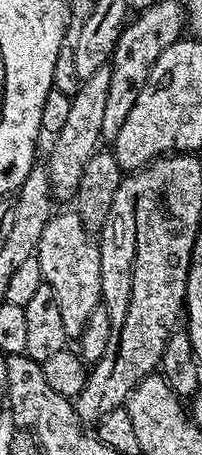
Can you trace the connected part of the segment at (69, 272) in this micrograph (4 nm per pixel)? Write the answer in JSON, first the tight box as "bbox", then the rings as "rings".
{"bbox":[35,209,102,340],"rings":[[[75,209],[53,213],[51,220],[42,232],[42,240],[38,244],[35,257],[42,264],[44,285],[54,292],[54,300],[58,300],[58,309],[62,315],[62,324],[66,328],[66,336],[70,340],[79,339],[86,328],[86,320],[90,320],[90,312],[102,304],[100,289],[102,288],[102,264],[100,263],[100,243],[90,235],[89,227],[82,224],[79,213]]]}

